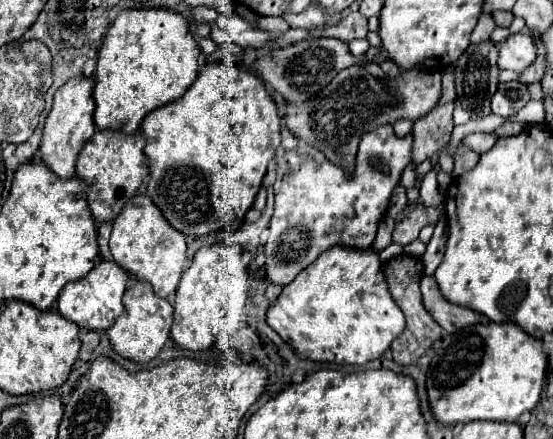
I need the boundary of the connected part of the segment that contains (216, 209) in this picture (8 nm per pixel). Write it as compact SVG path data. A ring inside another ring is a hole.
M229 63L205 65L187 93L149 113L141 129L147 137L143 151L149 157L151 171L147 193L177 231L195 237L219 229L237 229L243 223L267 173L267 165L281 145L281 117L265 83L257 75Z

